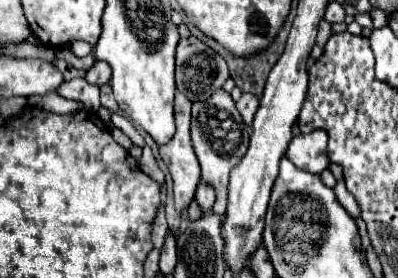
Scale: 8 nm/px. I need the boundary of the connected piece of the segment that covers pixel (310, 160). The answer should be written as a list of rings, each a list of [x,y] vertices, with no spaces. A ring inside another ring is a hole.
[[[316,129],[308,135],[294,137],[288,145],[286,157],[298,167],[308,173],[322,173],[328,169],[328,133],[324,129]]]

